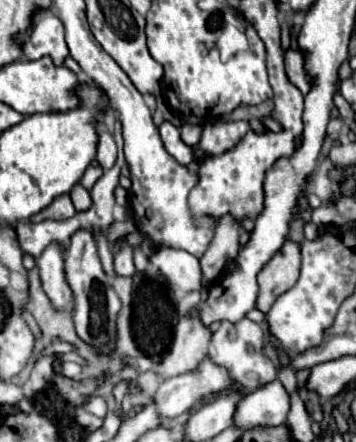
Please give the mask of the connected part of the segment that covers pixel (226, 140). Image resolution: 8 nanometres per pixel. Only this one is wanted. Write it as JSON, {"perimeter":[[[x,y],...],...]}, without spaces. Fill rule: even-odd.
{"perimeter":[[[253,118],[253,120],[247,120],[247,122],[221,122],[221,120],[215,120],[211,124],[207,124],[203,128],[203,136],[201,136],[201,142],[197,148],[217,156],[217,154],[223,154],[231,148],[237,146],[237,142],[241,142],[241,138],[249,132],[257,132],[257,134],[265,134],[267,128],[263,126],[263,122],[259,118]]]}

